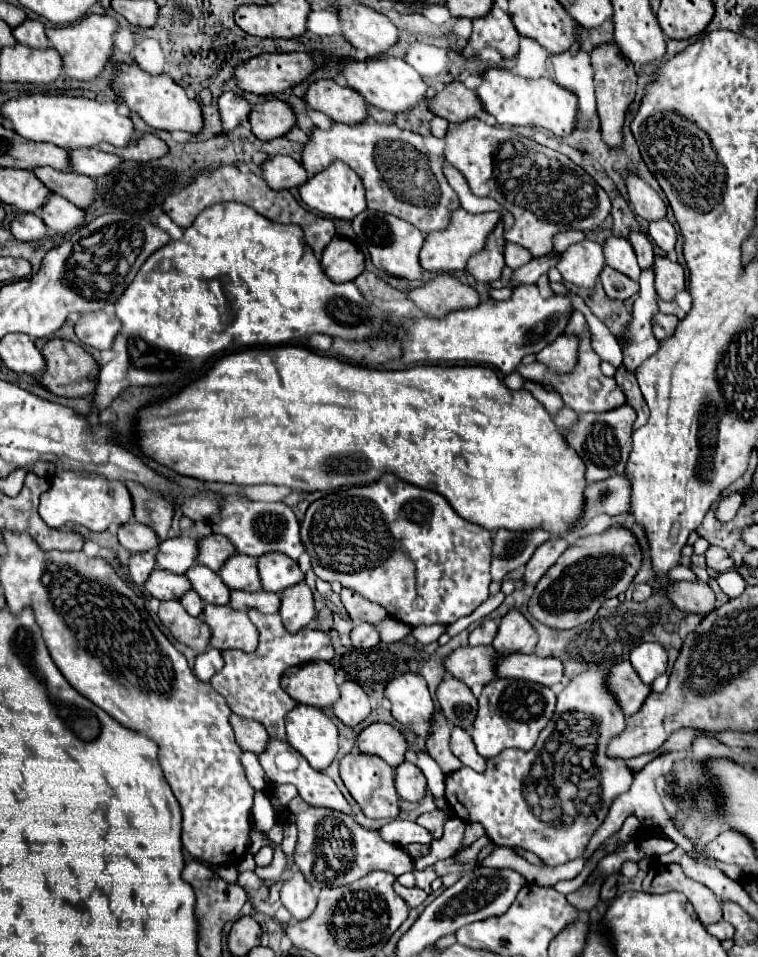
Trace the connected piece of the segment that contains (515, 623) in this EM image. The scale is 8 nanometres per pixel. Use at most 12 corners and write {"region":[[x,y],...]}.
{"region":[[516,609],[508,611],[492,647],[534,653],[538,633]]}

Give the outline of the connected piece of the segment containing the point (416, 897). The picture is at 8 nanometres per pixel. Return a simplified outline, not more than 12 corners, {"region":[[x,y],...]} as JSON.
{"region":[[398,881],[396,891],[410,909],[424,903],[426,893],[418,887],[408,889]]}

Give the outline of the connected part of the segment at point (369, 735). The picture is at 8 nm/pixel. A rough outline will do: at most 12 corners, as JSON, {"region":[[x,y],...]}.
{"region":[[380,721],[358,735],[362,753],[378,755],[390,767],[408,749],[402,731]]}

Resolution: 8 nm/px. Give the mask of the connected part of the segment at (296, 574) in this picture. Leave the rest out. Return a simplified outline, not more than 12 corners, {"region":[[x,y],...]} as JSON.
{"region":[[282,553],[258,557],[266,591],[280,593],[300,581],[298,563]]}

